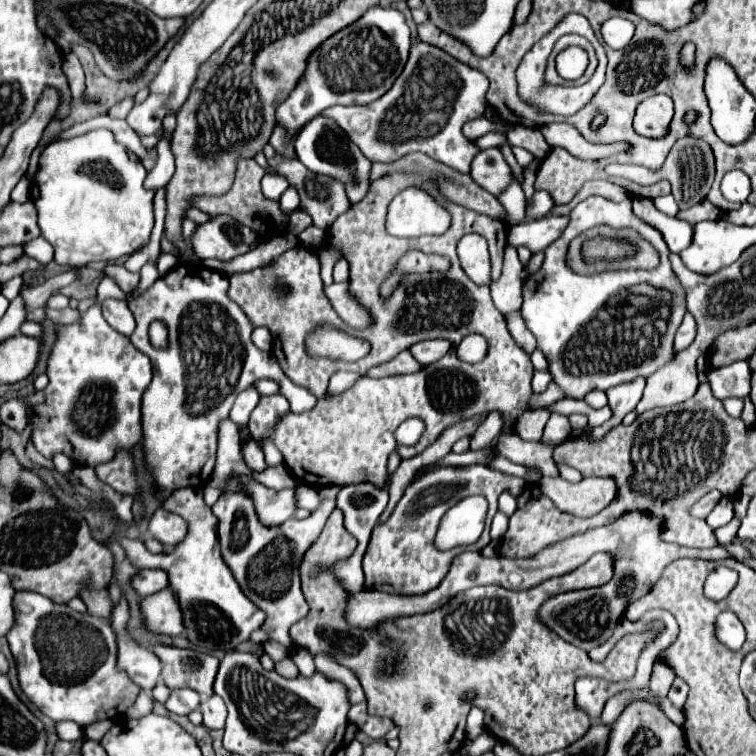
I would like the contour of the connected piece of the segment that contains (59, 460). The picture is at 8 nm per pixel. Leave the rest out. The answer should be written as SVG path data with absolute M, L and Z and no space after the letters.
M54 455L52 463L54 463L54 469L56 469L60 475L66 475L66 473L70 473L70 471L74 469L74 463L72 463L66 455Z

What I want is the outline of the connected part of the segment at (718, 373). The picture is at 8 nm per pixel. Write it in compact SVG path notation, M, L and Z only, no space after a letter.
M734 361L726 367L706 373L706 379L712 385L712 391L718 399L740 397L744 399L750 393L750 367L748 361Z

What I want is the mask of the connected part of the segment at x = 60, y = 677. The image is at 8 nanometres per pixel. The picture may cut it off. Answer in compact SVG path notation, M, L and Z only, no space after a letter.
M16 591L14 609L16 609L16 625L6 635L6 639L16 661L20 687L24 695L44 715L48 715L56 722L69 719L78 723L82 729L86 729L96 721L116 719L124 715L128 707L132 707L132 703L140 693L140 687L136 687L136 683L128 679L126 671L120 671L116 663L116 653L118 653L116 635L106 619L82 615L78 611L72 611L68 605L52 603L48 597L30 591Z

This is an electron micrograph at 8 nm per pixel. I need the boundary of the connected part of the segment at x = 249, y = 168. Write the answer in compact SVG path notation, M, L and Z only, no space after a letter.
M240 159L238 165L236 165L236 177L234 177L234 183L232 183L232 189L222 195L222 197L212 197L212 195L200 195L200 197L192 197L188 199L188 203L204 213L228 213L232 215L234 219L238 219L240 223L252 227L252 231L260 225L264 227L262 235L258 235L260 241L264 241L266 237L270 239L270 231L272 231L272 237L280 235L280 233L286 233L288 229L288 221L290 221L290 215L280 211L280 203L274 203L270 199L266 199L260 191L260 179L265 175L265 170L254 161L254 159Z

